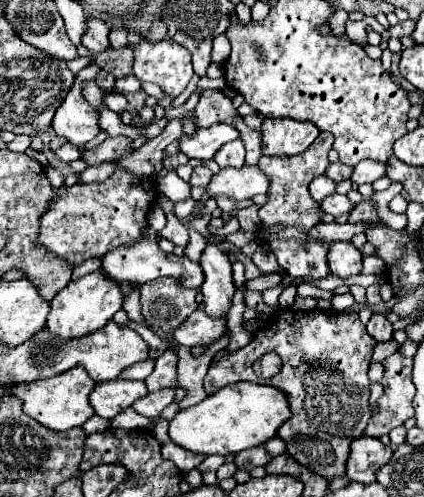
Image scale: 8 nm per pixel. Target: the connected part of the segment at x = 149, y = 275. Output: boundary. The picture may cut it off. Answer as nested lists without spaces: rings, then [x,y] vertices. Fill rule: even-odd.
[[[150,228],[150,238],[142,238],[142,242],[138,242],[138,246],[120,246],[118,250],[112,250],[110,254],[102,256],[102,266],[100,270],[114,282],[124,282],[124,280],[130,280],[130,282],[138,282],[138,284],[144,284],[144,282],[150,282],[150,280],[156,280],[160,276],[172,276],[172,278],[182,278],[182,286],[186,288],[192,288],[192,290],[198,290],[202,286],[202,266],[198,262],[192,262],[188,260],[186,256],[174,256],[174,254],[164,254],[158,244],[156,244],[156,232],[154,228]]]

